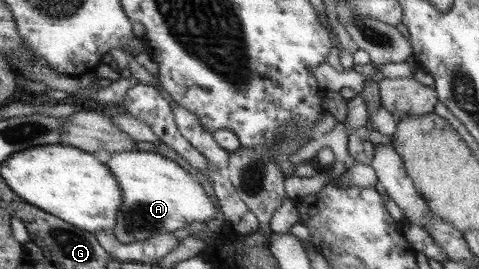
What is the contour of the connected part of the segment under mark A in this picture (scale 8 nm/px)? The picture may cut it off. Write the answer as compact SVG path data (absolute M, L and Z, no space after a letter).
M131 150L102 155L111 173L119 181L123 191L122 209L118 212L118 224L112 234L122 242L141 242L159 234L173 233L193 222L209 222L221 214L218 198L209 196L195 176L178 162L159 153Z

